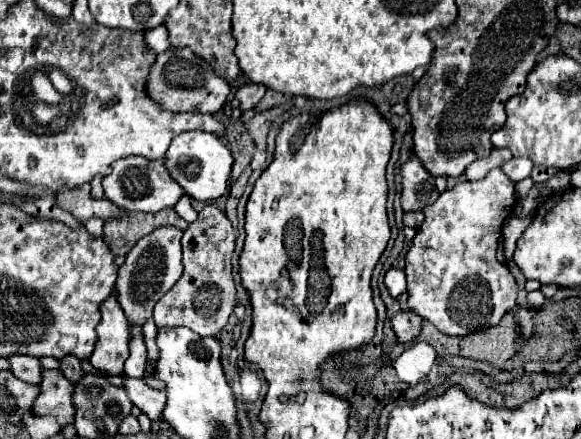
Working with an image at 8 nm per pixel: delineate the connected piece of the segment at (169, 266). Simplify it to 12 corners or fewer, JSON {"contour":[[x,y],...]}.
{"contour":[[165,225],[119,267],[117,301],[143,327],[181,279],[181,235]]}

